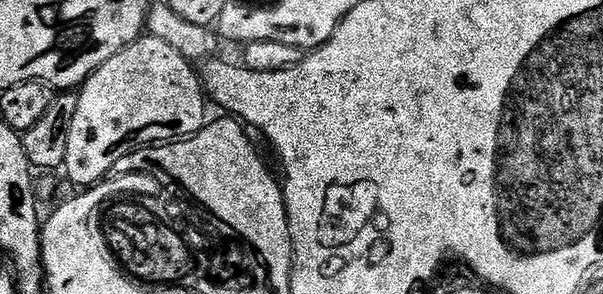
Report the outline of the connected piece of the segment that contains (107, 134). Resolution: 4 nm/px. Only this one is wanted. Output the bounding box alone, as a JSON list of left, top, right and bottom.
[63,34,206,186]

